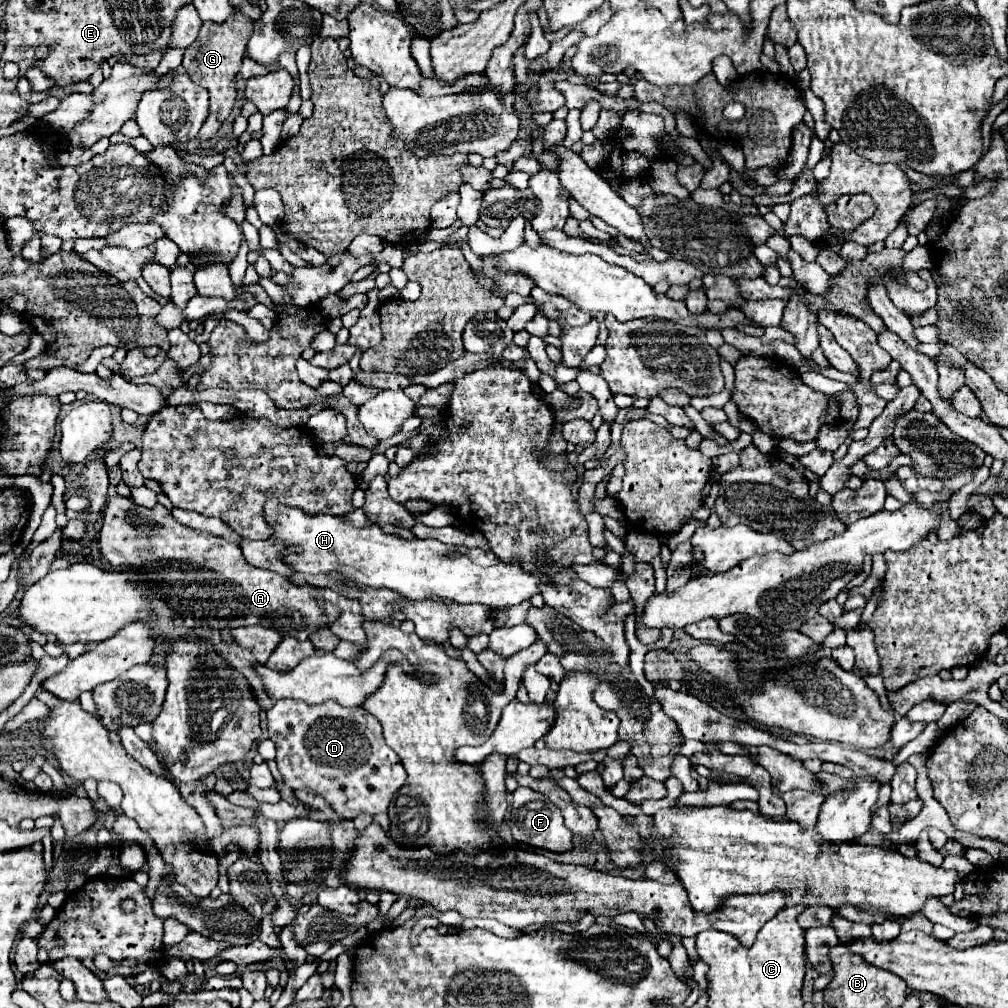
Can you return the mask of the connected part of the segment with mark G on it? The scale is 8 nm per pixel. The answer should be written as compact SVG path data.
M235 11L231 19L227 19L225 23L217 25L217 23L203 23L201 33L197 37L197 41L185 49L185 57L183 57L183 67L185 73L191 75L191 79L205 87L209 91L209 117L203 123L197 139L199 143L205 143L209 139L215 137L215 133L219 131L219 127L223 125L223 121L227 121L227 117L231 115L233 107L235 107L235 99L237 99L237 85L235 85L235 75L241 69L241 61L243 61L243 51L247 45L247 35L251 35L251 19L245 17L243 13Z

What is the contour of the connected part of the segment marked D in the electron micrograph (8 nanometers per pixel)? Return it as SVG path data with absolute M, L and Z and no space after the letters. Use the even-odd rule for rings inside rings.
M277 701L273 709L267 711L269 739L277 747L277 765L283 773L285 785L299 789L301 785L313 787L325 801L343 815L345 819L355 819L361 813L377 815L387 811L393 795L401 789L407 773L401 765L397 753L385 745L379 721L367 713L363 707L341 707L335 701L325 701L321 705L307 705L303 701Z

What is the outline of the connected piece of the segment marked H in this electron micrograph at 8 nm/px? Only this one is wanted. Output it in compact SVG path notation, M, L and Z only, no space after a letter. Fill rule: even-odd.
M269 499L265 503L265 517L275 531L273 539L281 539L287 545L301 545L303 547L301 555L291 553L291 555L283 557L283 561L287 565L291 565L291 569L303 571L303 573L337 571L337 573L345 575L347 579L355 581L357 585L369 585L369 587L375 587L375 589L385 587L385 589L397 591L403 597L415 599L415 601L421 601L421 599L427 599L427 597L441 597L441 599L451 599L455 603L481 603L481 605L487 605L491 609L503 609L503 607L519 605L521 601L531 599L533 595L541 593L541 585L551 583L547 577L537 577L537 575L521 569L519 561L505 563L491 551L459 547L459 551L463 551L463 555L453 557L451 551L455 551L455 545L445 545L437 539L411 539L409 541L409 539L403 539L399 535L383 533L379 525L357 529L351 523L347 523L345 517L305 515L301 509L283 507L277 499Z

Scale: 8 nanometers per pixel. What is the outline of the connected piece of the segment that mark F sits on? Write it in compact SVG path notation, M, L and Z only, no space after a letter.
M517 787L517 791L513 793L513 811L511 811L509 825L517 841L531 843L533 847L547 849L553 853L565 853L573 849L573 835L565 827L559 807L555 807L543 793L533 791L529 787Z

